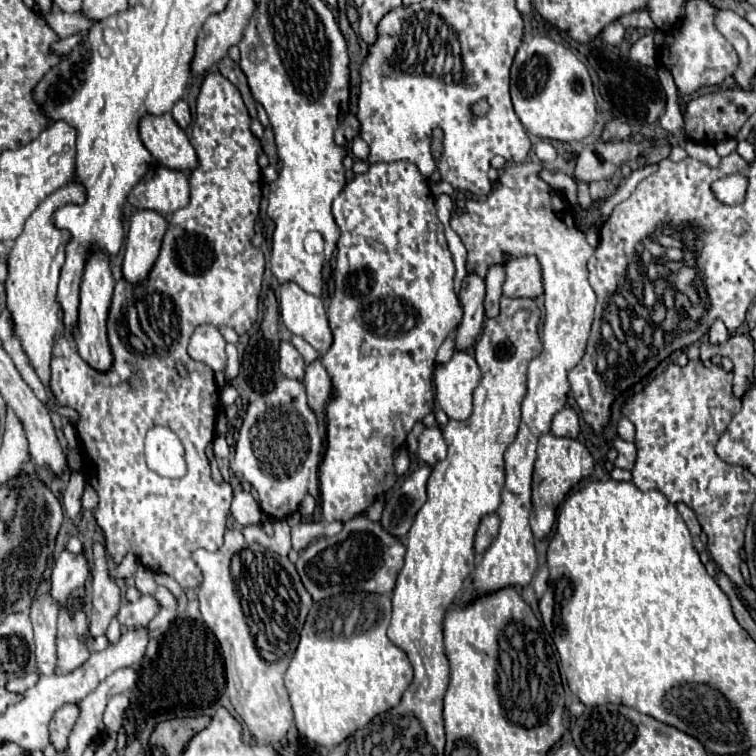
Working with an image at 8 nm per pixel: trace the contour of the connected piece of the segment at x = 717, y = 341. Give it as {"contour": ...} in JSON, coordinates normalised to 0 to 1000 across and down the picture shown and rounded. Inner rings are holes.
{"contour":[[[950,422],[950,425],[944,425],[944,430],[939,433],[937,443],[939,443],[939,454],[944,454],[944,456],[955,456],[955,454],[960,454],[960,451],[963,451],[963,446],[966,446],[966,440],[963,440],[960,430],[958,430],[952,422]]]}

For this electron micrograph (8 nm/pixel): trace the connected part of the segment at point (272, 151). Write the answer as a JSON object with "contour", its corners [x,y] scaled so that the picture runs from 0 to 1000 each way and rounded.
{"contour":[[[352,168],[352,171],[349,171],[347,197],[349,197],[349,202],[354,205],[357,218],[365,218],[365,216],[368,216],[368,205],[365,205],[365,189],[362,189],[362,179],[360,179],[360,171],[357,171],[357,168]]]}

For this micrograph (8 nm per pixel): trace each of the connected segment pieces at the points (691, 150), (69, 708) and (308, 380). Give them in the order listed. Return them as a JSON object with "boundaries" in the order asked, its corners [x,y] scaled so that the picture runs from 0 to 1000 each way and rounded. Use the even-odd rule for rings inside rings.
{"boundaries":[[[[907,187],[905,197],[913,208],[918,208],[918,210],[923,210],[923,213],[939,218],[939,221],[947,221],[952,216],[950,202],[939,192],[929,192],[929,189],[921,189],[921,187]]],[[[85,933],[82,938],[77,938],[77,943],[71,943],[66,954],[66,980],[77,993],[87,991],[87,975],[93,972],[101,948],[103,948],[101,933]]],[[[415,478],[415,483],[405,485],[402,512],[407,520],[407,536],[418,546],[421,560],[426,562],[429,560],[429,541],[431,541],[431,533],[439,520],[439,504],[423,478]]]]}

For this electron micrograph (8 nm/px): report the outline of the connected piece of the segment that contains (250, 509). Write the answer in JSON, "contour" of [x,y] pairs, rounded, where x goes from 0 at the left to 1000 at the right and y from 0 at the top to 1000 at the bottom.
{"contour":[[[317,649],[310,655],[304,679],[317,694],[341,694],[347,689],[347,676],[331,649]]]}

